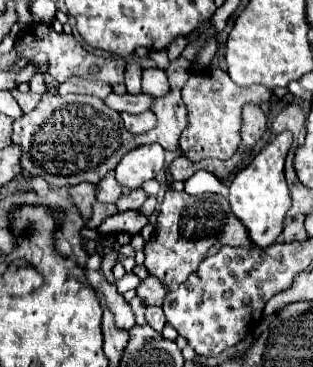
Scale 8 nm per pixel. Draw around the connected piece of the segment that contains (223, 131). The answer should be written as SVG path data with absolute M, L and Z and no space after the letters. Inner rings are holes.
M206 68L200 74L188 78L184 86L184 102L188 106L188 126L180 136L180 150L192 162L200 162L204 158L228 160L234 156L240 144L240 126L242 126L242 108L244 104L260 104L268 102L272 92L264 86L236 86L228 72L220 68Z

